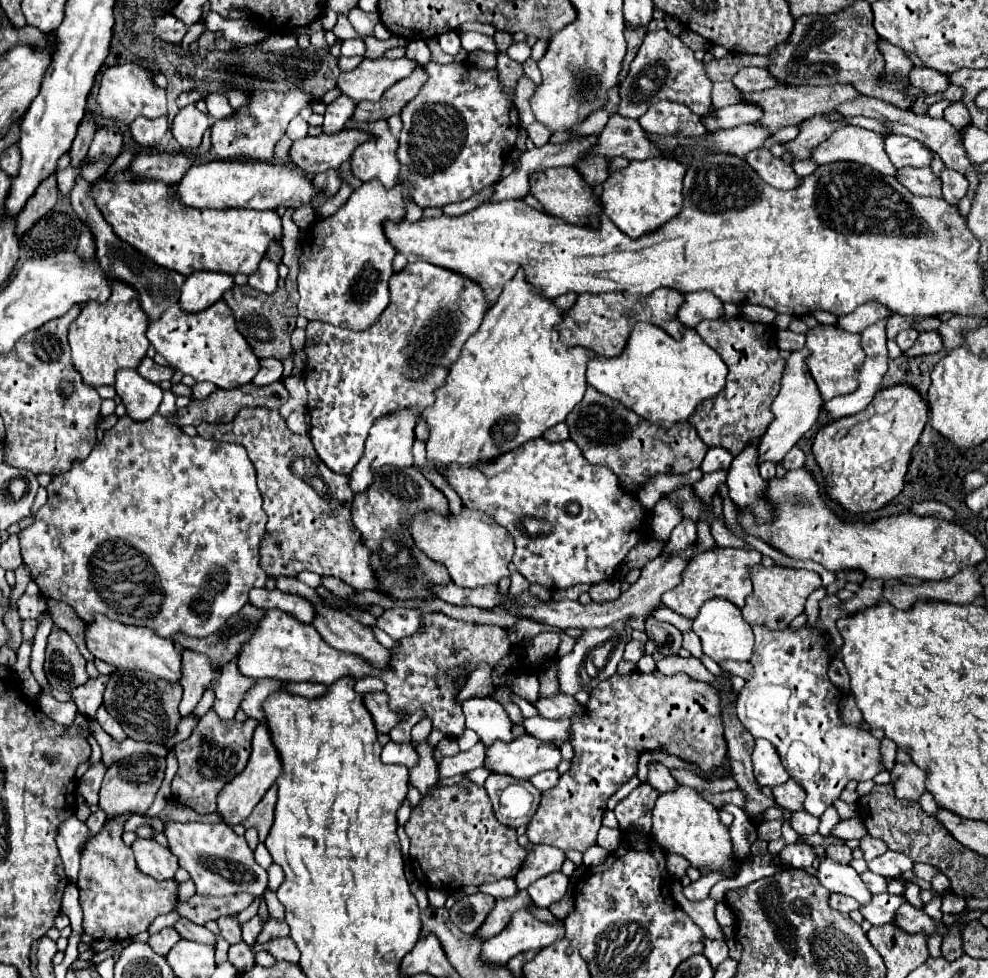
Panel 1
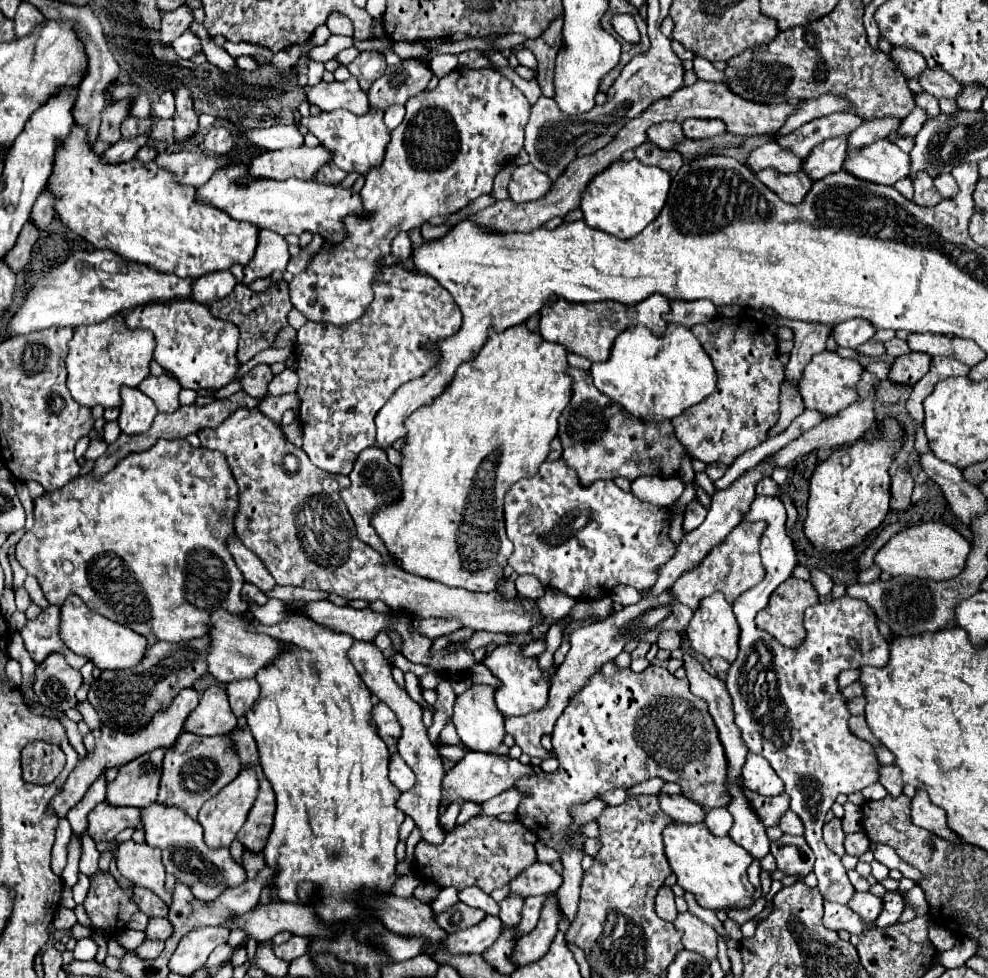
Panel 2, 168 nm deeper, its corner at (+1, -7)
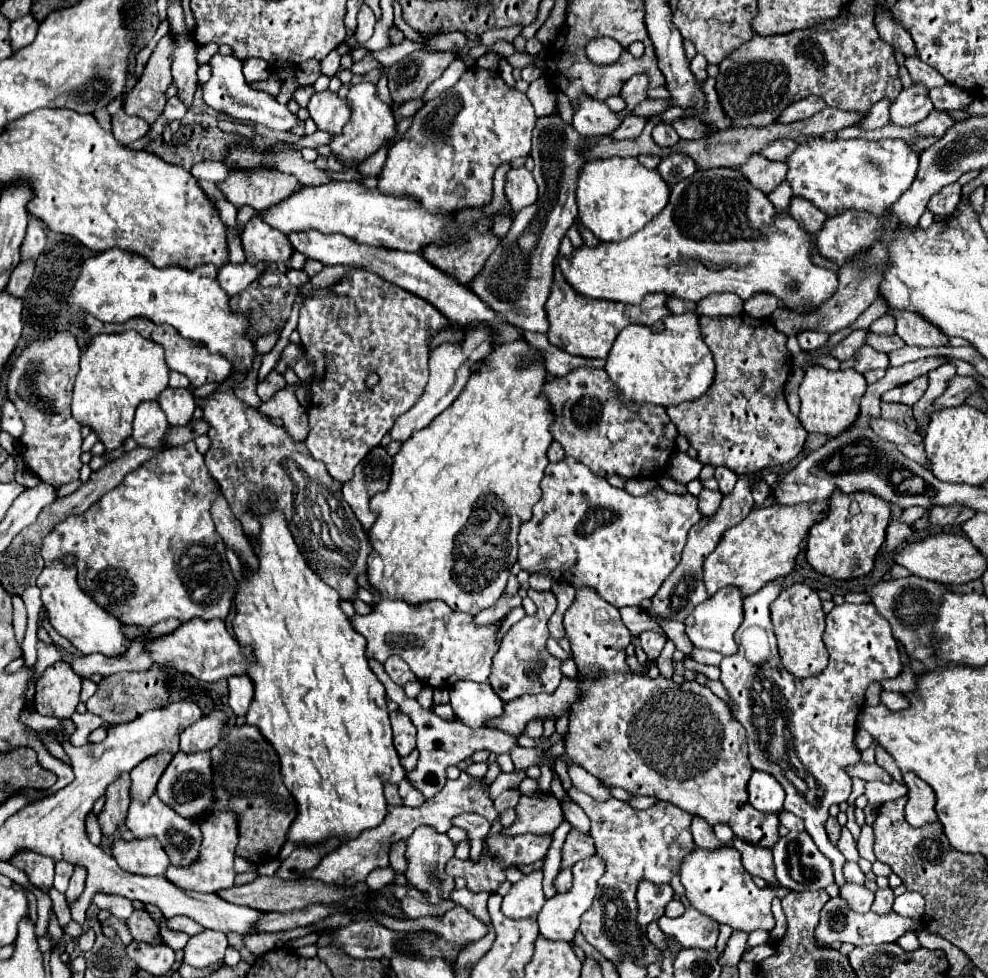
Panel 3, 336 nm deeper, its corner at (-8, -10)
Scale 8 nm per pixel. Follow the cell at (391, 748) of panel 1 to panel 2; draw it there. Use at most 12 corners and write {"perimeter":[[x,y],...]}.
{"perimeter":[[399,754],[391,756],[389,780],[401,790],[415,786],[415,774]]}

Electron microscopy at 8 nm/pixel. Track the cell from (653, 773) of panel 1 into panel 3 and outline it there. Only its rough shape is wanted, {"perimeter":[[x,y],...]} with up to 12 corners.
{"perimeter":[[692,815],[694,843],[704,849],[716,849],[732,843],[718,843],[712,827]]}

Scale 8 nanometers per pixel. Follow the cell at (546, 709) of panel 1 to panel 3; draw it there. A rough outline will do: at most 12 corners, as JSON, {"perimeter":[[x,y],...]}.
{"perimeter":[[528,589],[538,613],[510,627],[492,659],[502,701],[552,693],[560,659],[546,651],[554,593]]}

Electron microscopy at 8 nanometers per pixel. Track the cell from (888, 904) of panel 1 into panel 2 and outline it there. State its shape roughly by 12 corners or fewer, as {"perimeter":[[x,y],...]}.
{"perimeter":[[855,892],[847,906],[875,922],[883,902],[871,892]]}

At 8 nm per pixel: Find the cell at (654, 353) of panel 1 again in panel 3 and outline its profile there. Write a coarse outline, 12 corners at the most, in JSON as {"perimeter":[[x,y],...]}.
{"perimeter":[[696,313],[628,325],[604,369],[632,409],[694,401],[716,375]]}

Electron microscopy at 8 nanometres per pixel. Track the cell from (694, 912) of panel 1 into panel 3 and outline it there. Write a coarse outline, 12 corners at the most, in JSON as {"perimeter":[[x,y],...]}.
{"perimeter":[[734,847],[684,857],[694,909],[738,931],[774,929],[760,889]]}

